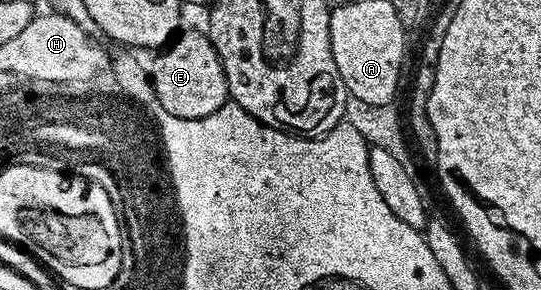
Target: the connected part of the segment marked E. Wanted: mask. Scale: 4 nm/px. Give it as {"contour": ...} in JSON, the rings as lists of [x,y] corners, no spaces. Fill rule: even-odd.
{"contour":[[[204,31],[184,32],[158,55],[162,56],[157,61],[152,61],[153,92],[161,103],[160,111],[188,120],[207,118],[207,114],[215,114],[215,110],[227,103],[227,78],[223,74],[219,54],[208,35]]]}

